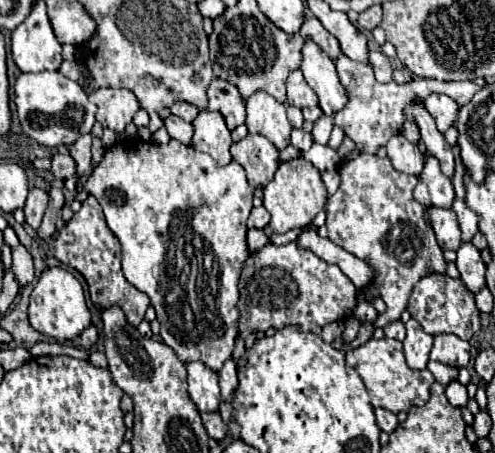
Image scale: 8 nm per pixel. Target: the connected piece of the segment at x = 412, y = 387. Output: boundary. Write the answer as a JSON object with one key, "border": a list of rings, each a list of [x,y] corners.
{"border":[[[370,339],[364,345],[346,351],[346,363],[358,371],[362,377],[368,395],[370,395],[370,405],[372,407],[382,407],[392,413],[408,411],[414,405],[424,405],[430,399],[430,387],[434,383],[434,375],[424,369],[424,371],[412,371],[406,367],[406,359],[402,355],[402,343],[396,339]]]}

